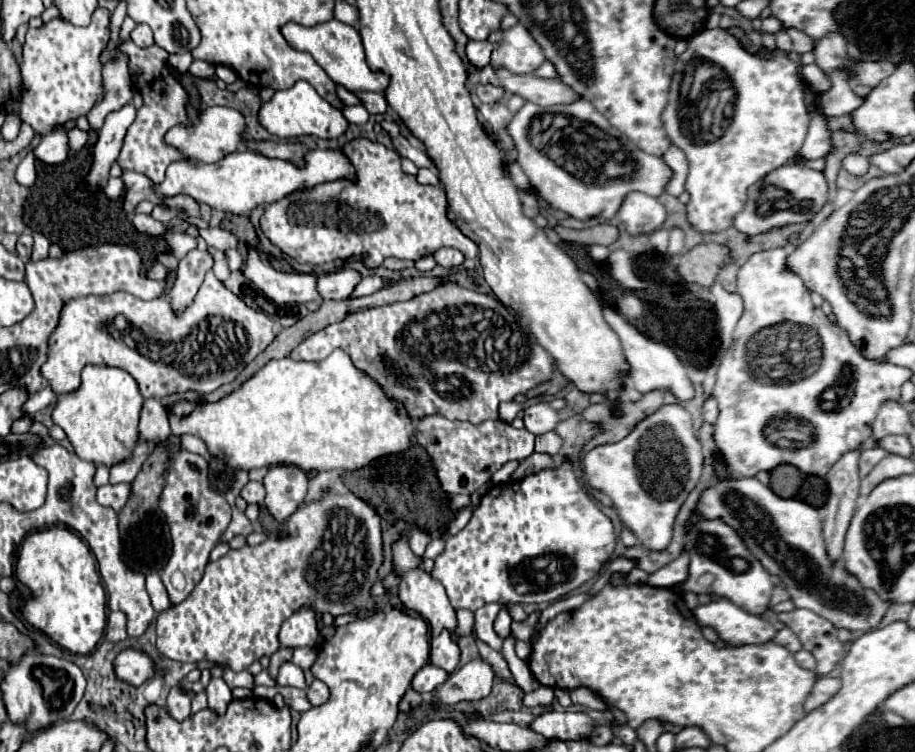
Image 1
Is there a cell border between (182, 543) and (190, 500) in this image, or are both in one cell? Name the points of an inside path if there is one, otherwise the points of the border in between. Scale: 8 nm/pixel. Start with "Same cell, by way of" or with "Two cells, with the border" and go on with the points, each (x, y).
Same cell, by way of (188, 522)

